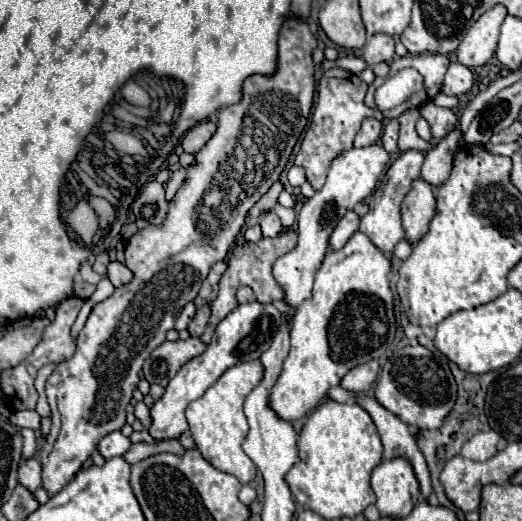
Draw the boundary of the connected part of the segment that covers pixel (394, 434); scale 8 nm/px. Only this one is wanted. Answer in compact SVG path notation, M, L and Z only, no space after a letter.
M356 395L354 401L364 407L364 411L372 417L376 429L378 429L378 435L382 439L382 445L384 445L384 457L386 459L392 459L392 457L406 457L414 471L416 471L416 477L420 481L420 489L422 489L422 495L428 499L428 495L432 493L432 483L430 483L430 473L428 473L428 467L426 467L426 459L424 455L420 453L420 449L416 447L416 439L408 433L408 425L402 423L396 415L392 415L388 409L384 409L374 397L370 395Z

